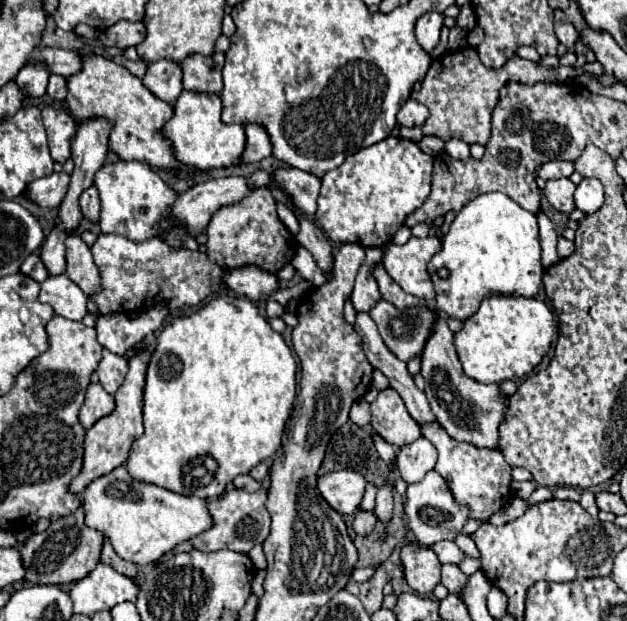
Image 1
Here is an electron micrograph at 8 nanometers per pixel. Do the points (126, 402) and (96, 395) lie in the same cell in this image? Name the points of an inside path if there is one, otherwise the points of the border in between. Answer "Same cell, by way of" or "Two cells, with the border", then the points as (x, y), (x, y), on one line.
Two cells, with the border (86, 430), (91, 429), (101, 417), (106, 417), (113, 413), (116, 407), (114, 396)

